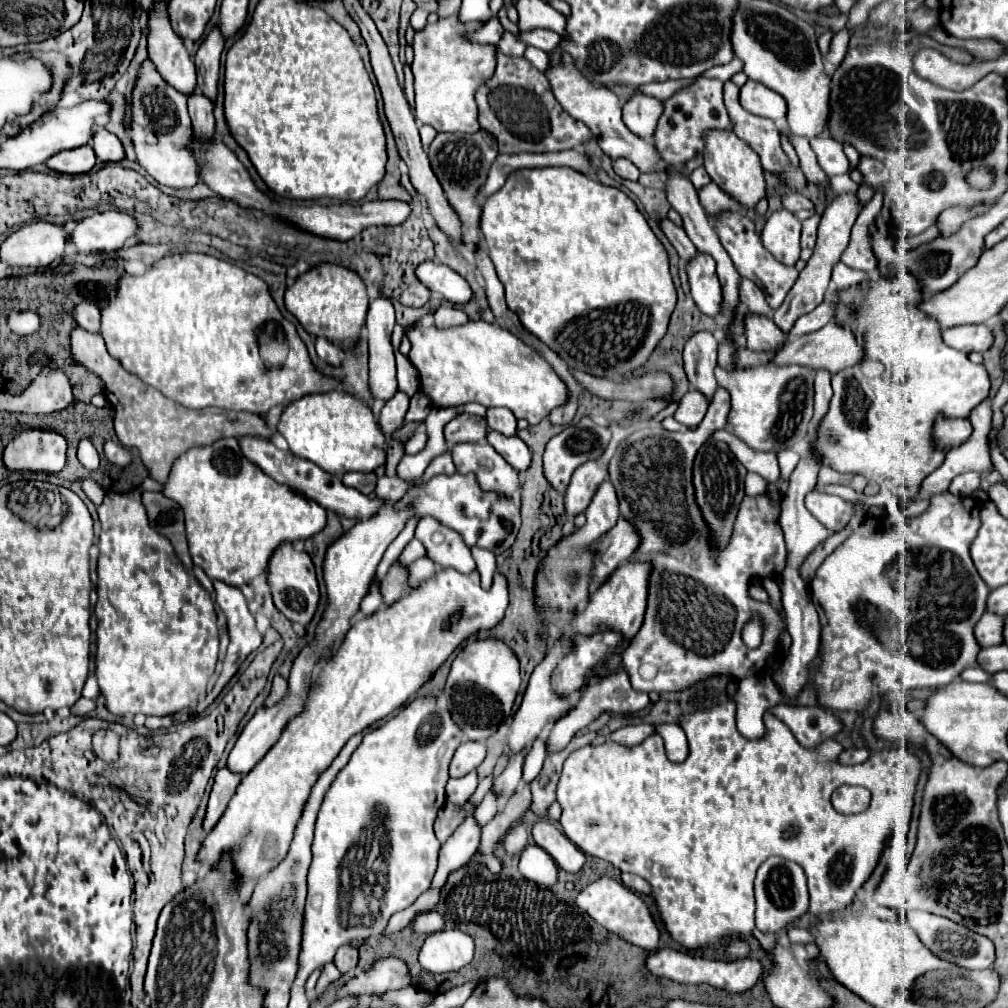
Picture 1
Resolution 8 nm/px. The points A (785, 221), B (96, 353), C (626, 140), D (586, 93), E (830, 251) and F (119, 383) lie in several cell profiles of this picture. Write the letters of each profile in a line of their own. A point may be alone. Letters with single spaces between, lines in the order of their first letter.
A
B F
C D
E

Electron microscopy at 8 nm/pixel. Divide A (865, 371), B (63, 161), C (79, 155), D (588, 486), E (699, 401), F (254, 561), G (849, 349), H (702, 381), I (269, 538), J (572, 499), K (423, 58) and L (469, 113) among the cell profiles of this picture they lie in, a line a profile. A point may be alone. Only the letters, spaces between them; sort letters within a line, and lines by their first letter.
A
B C
D J
E
F I
G
H
K L

